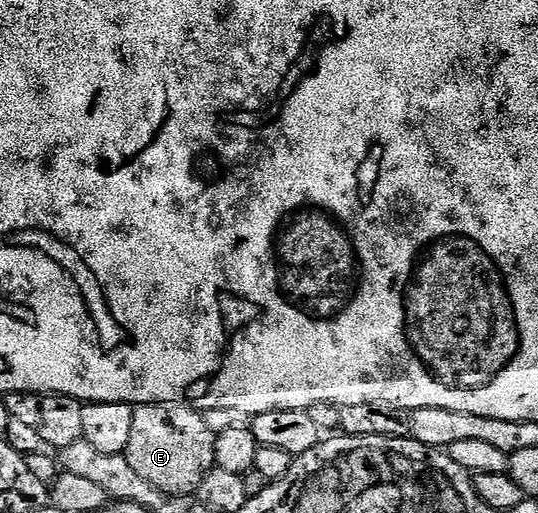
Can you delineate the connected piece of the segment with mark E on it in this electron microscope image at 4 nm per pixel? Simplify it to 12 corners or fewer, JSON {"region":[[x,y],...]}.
{"region":[[188,403],[134,407],[128,464],[165,497],[193,496],[215,434]]}

